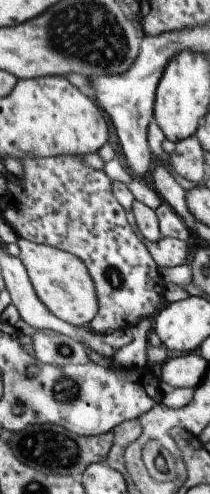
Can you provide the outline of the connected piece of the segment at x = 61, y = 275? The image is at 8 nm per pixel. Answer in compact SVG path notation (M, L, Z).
M19 238L17 244L20 248L19 258L27 270L30 284L40 302L43 302L45 308L48 308L56 318L72 326L86 327L98 312L98 298L96 284L91 280L84 260L76 258L66 250L30 242L26 238Z

